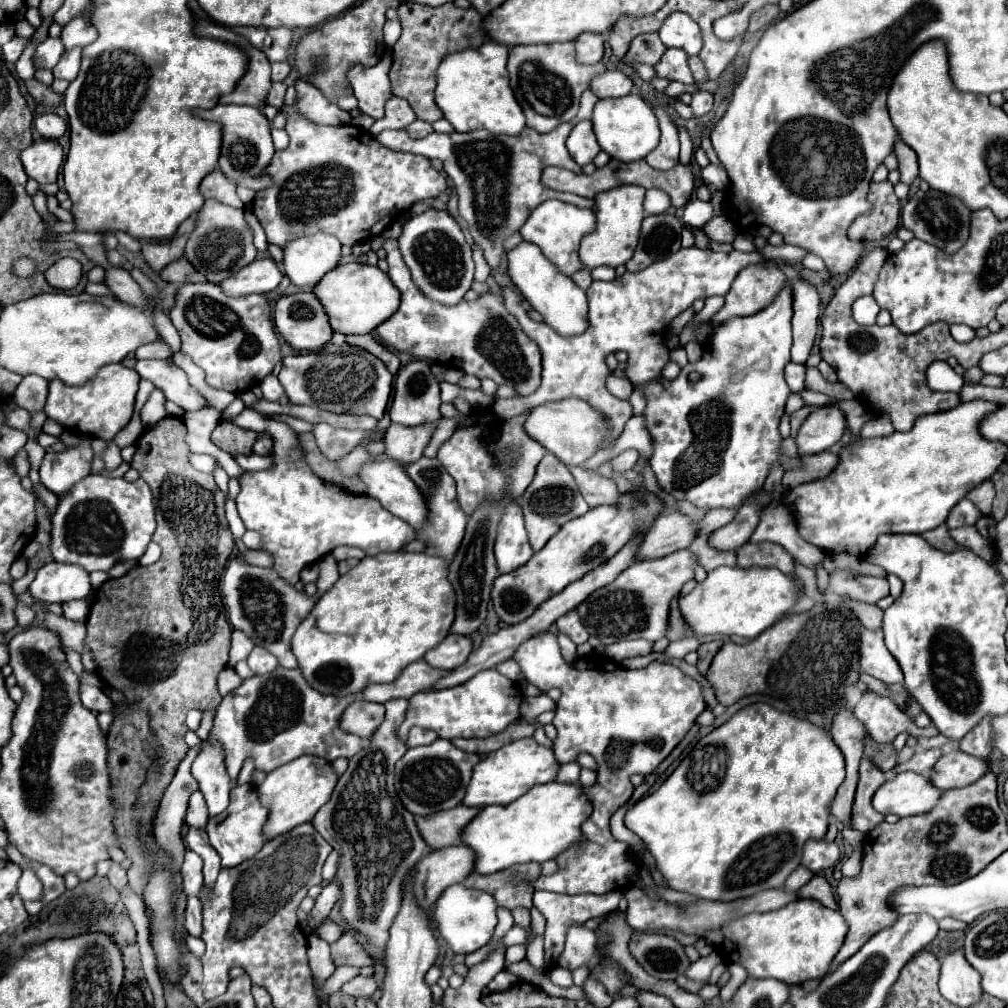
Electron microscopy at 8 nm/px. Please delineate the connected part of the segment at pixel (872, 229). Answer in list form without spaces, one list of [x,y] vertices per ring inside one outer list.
[[[873,182],[869,190],[869,202],[871,212],[857,216],[857,220],[849,226],[851,240],[879,242],[885,240],[899,226],[901,204],[893,192],[891,182]]]

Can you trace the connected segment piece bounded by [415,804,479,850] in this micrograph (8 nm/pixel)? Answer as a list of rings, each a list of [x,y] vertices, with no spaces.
[[[459,804],[447,812],[431,814],[427,818],[415,818],[415,822],[427,846],[437,850],[437,848],[459,844],[459,832],[477,812],[479,808],[467,808]]]

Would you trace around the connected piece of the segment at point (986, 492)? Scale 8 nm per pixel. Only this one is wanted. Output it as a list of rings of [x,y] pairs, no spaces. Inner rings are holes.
[[[983,482],[983,484],[979,484],[977,488],[973,488],[971,492],[967,492],[967,500],[971,500],[977,508],[979,508],[979,512],[983,514],[983,516],[991,516],[991,502],[993,502],[993,496],[995,496],[995,488],[993,488],[993,484],[991,482]]]

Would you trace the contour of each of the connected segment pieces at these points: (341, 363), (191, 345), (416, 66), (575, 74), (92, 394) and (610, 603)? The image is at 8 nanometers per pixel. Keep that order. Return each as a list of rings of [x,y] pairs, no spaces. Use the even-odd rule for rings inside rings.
[[[329,344],[323,346],[319,352],[287,356],[283,360],[279,380],[291,404],[317,406],[321,410],[329,410],[337,414],[341,412],[369,414],[377,420],[381,420],[385,414],[393,384],[391,372],[379,358],[351,344],[341,344],[341,346]]]
[[[185,284],[177,292],[177,302],[169,312],[181,336],[181,352],[205,370],[205,380],[213,388],[243,392],[259,384],[281,360],[279,338],[273,330],[271,310],[265,296],[227,296],[219,284]]]
[[[403,2],[397,12],[403,32],[393,46],[393,68],[389,74],[391,90],[395,96],[403,96],[411,104],[419,120],[433,124],[443,118],[443,112],[435,104],[435,72],[447,54],[461,52],[465,48],[479,48],[485,42],[485,34],[481,32],[483,16],[473,8],[463,10],[455,4],[433,8],[415,2]]]
[[[575,40],[571,42],[555,42],[555,44],[535,44],[535,46],[511,46],[509,48],[509,64],[513,94],[523,108],[527,118],[527,126],[545,134],[557,128],[559,124],[575,118],[579,110],[579,98],[589,88],[591,80],[601,76],[607,68],[603,62],[599,64],[579,64]]]
[[[123,364],[103,366],[91,380],[91,384],[87,382],[83,386],[67,386],[61,380],[51,380],[43,412],[47,414],[47,418],[59,422],[67,430],[91,434],[93,438],[101,438],[107,442],[131,420],[137,384],[139,374],[135,370],[125,368]]]
[[[689,550],[673,552],[669,556],[653,560],[635,560],[627,570],[617,576],[617,580],[595,590],[575,610],[581,616],[587,632],[601,640],[601,646],[637,638],[655,642],[665,636],[671,598],[681,592],[681,586],[687,580],[693,578],[695,566],[697,562]]]

